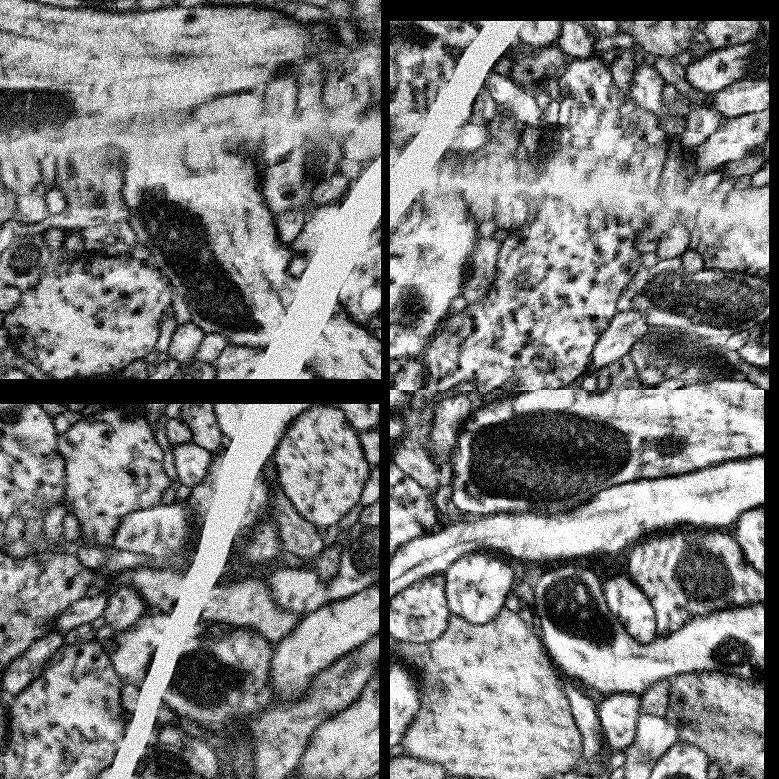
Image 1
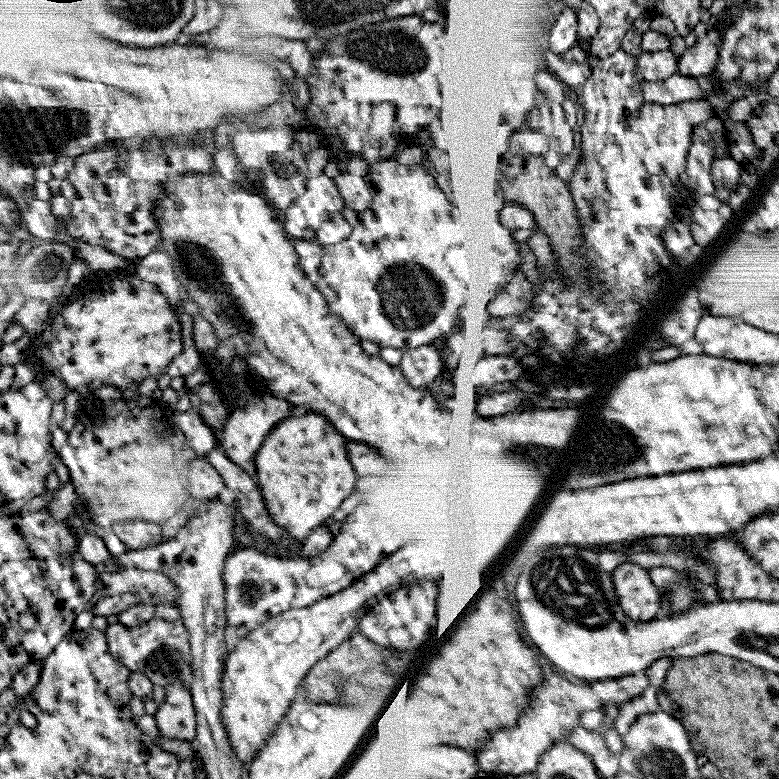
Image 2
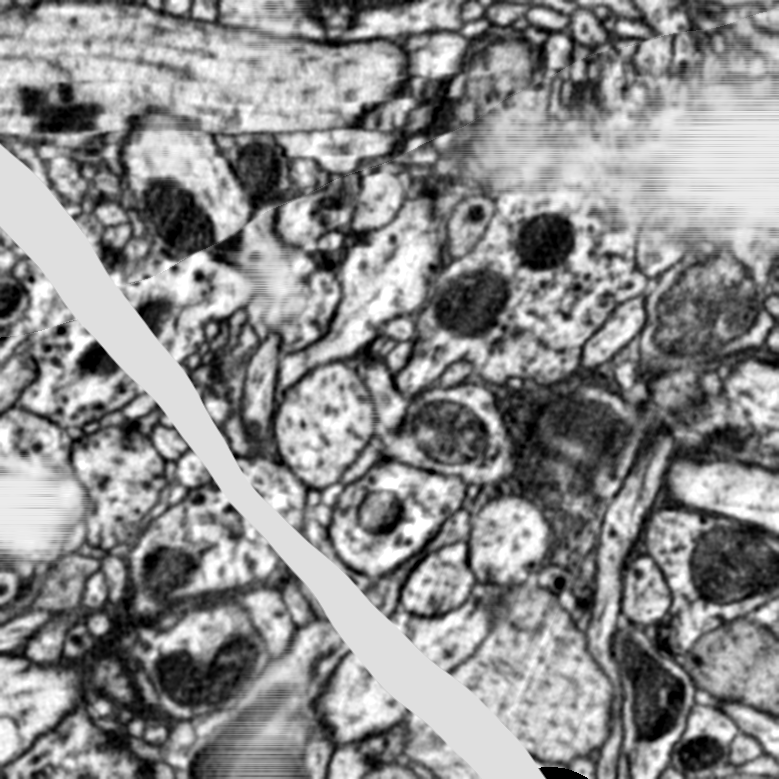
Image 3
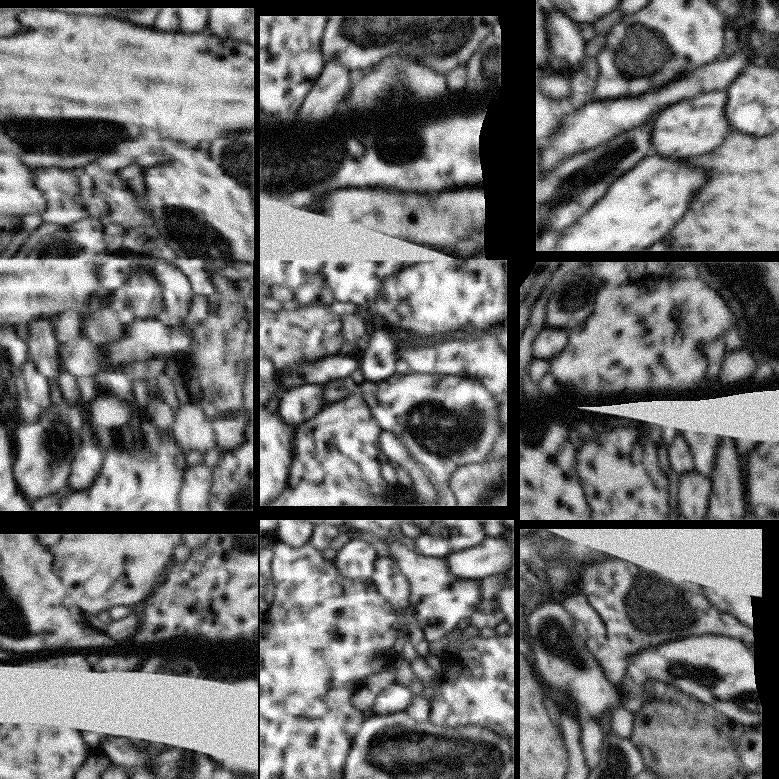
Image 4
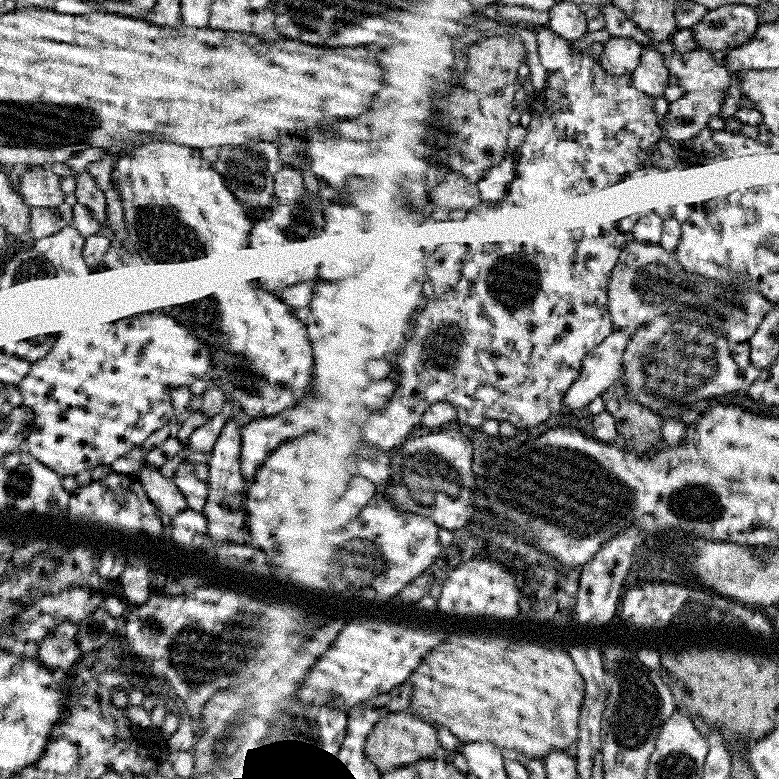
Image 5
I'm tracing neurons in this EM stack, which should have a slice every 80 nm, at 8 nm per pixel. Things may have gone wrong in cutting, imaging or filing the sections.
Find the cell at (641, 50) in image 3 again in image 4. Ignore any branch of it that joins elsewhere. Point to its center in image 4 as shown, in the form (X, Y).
(355, 560)

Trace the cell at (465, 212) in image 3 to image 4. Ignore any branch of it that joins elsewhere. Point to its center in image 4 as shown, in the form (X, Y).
(195, 506)

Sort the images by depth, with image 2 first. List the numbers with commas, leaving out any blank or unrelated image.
2, 1, 4, 5, 3

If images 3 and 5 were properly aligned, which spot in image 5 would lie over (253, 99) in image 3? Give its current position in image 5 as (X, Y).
(241, 108)

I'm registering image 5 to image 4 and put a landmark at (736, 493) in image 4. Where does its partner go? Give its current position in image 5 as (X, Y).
(235, 525)

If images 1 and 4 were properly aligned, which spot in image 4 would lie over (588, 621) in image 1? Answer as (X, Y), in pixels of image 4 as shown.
(572, 655)

